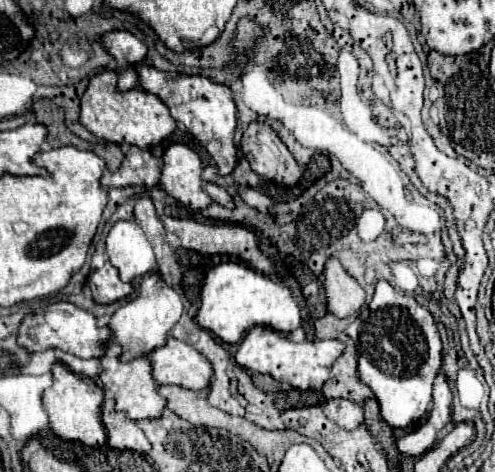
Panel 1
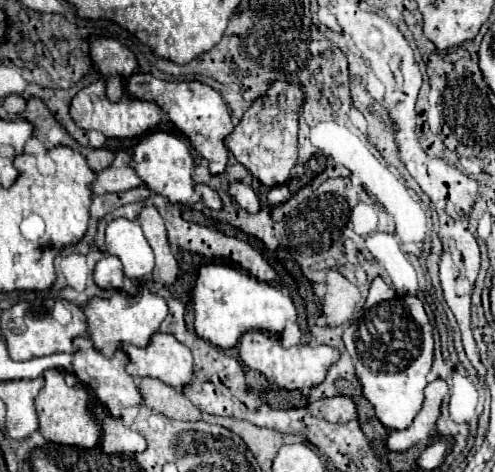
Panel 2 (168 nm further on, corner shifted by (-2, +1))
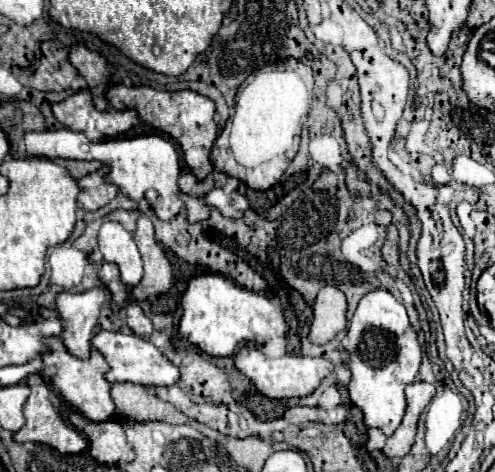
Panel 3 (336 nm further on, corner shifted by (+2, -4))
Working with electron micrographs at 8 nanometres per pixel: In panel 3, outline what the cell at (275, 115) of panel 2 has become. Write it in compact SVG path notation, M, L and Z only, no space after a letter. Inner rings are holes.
M284 62L258 70L252 82L238 92L236 112L212 146L214 166L254 190L272 188L298 152L302 124L312 106L312 86L312 70L302 62Z

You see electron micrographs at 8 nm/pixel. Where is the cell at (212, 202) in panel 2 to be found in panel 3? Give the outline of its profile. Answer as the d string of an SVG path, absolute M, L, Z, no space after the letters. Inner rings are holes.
M180 194L180 198L182 198L182 202L186 204L186 210L188 210L188 222L208 220L210 206L202 198L194 198L194 196L188 196L188 194Z

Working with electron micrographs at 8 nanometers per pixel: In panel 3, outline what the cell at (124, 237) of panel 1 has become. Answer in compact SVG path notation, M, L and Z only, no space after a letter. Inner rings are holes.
M104 222L98 234L98 246L106 262L116 262L122 282L136 286L142 280L144 268L134 236L122 228L120 222Z

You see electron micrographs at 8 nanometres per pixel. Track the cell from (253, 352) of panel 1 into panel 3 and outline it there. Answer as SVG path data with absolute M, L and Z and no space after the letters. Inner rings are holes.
M242 346L238 354L234 356L234 362L236 362L236 368L250 378L250 382L258 388L258 392L262 392L268 398L276 398L276 400L300 398L300 396L312 394L318 388L318 384L334 370L332 362L322 356L310 358L302 354L286 354L280 358L268 358L264 356L262 350L254 346Z

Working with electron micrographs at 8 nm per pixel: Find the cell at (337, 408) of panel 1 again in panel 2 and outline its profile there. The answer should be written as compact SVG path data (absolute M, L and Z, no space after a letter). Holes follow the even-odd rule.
M344 395L314 401L306 409L310 415L322 417L332 423L348 423L348 421L356 419L356 405L350 397L344 397Z

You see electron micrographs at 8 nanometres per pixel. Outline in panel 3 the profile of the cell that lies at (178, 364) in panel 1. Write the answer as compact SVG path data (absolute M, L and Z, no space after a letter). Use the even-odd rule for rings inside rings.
M100 330L96 338L92 338L92 346L102 352L106 358L110 372L106 374L108 382L136 382L142 386L172 386L180 380L180 368L172 364L150 340L138 338L136 334L120 334L120 332L108 332Z

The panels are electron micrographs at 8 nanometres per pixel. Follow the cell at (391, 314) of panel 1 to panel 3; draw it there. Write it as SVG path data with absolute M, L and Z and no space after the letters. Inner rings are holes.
M384 288L364 294L352 316L342 346L350 356L350 400L362 410L364 424L368 428L378 428L386 436L392 436L406 412L404 388L416 380L422 364L418 334L408 320L404 304Z

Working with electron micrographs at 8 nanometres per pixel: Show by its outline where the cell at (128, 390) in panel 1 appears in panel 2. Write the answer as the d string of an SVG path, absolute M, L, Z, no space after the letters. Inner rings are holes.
M76 337L74 345L78 347L78 351L72 355L74 357L72 359L72 371L74 371L76 379L96 395L96 399L112 413L112 417L120 417L120 409L142 403L136 381L132 381L132 377L124 369L128 359L126 359L126 353L122 349L116 349L116 353L110 359L106 359L94 349L94 345L88 337Z

